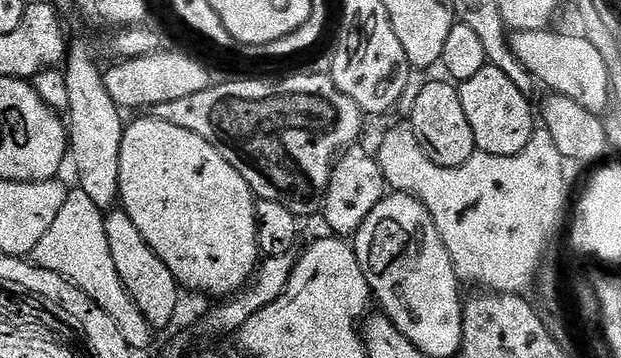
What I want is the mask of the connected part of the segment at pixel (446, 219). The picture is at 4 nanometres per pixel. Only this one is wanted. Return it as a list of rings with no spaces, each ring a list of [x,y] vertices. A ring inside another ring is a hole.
[[[402,126],[402,128],[391,129],[390,132],[382,138],[381,145],[375,148],[375,155],[379,166],[383,170],[385,183],[393,192],[405,192],[409,196],[414,196],[423,206],[427,206],[427,210],[439,230],[439,238],[443,242],[443,246],[447,246],[447,254],[451,258],[453,268],[457,271],[458,277],[460,277],[466,285],[468,285],[467,283],[477,283],[478,285],[476,287],[481,290],[488,290],[490,292],[512,292],[514,294],[528,293],[528,288],[530,291],[530,289],[534,287],[535,277],[543,268],[541,259],[544,258],[545,251],[549,248],[549,243],[556,238],[557,231],[561,228],[561,223],[563,223],[562,228],[566,223],[567,208],[565,212],[565,203],[569,200],[569,192],[565,189],[565,168],[567,169],[567,162],[559,154],[559,146],[555,146],[555,138],[551,138],[549,132],[544,130],[534,131],[532,138],[527,142],[527,146],[523,146],[523,150],[519,150],[519,154],[496,156],[495,154],[474,151],[473,156],[467,158],[467,162],[463,162],[463,166],[444,168],[435,162],[431,162],[431,158],[427,158],[423,146],[419,142],[419,138],[415,138],[413,129],[408,126]]]

